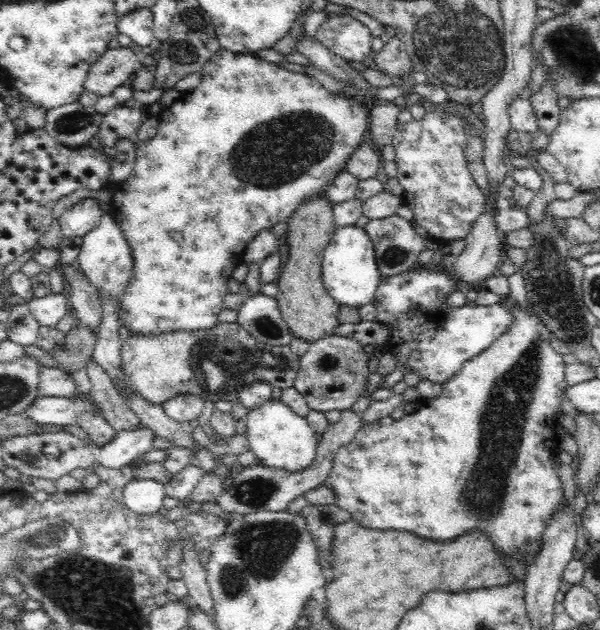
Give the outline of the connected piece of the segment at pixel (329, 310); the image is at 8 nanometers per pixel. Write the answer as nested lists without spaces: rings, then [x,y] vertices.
[[[324,195],[306,201],[289,217],[286,239],[288,237],[288,262],[276,284],[278,293],[275,295],[281,309],[281,316],[287,323],[291,334],[309,345],[332,336],[341,324],[337,313],[341,305],[328,295],[322,280],[323,252],[335,233],[333,205]]]

